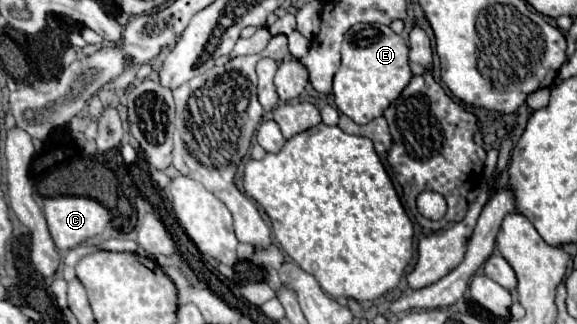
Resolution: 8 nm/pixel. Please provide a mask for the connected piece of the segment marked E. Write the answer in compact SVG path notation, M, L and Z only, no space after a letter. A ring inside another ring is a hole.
M357 23L353 25L341 47L341 67L333 77L335 103L341 113L351 117L357 125L367 125L371 119L383 115L383 111L401 95L411 81L409 45L381 23Z

